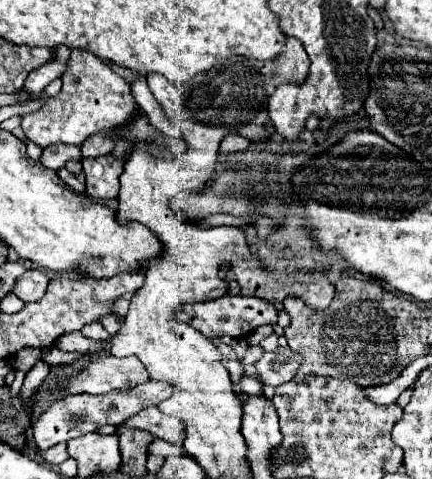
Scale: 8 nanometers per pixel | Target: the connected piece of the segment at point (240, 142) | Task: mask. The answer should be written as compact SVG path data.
M229 135L223 139L221 147L219 147L219 153L235 153L235 151L245 151L251 143L245 139L245 137L239 137L239 135Z

